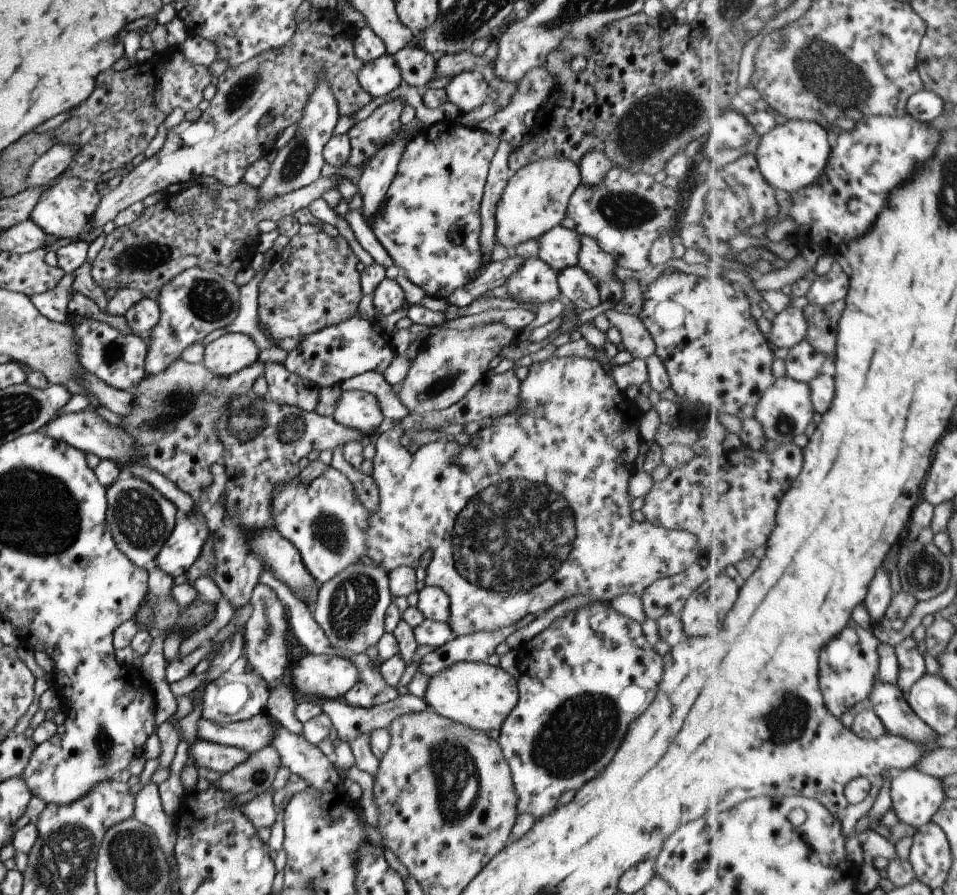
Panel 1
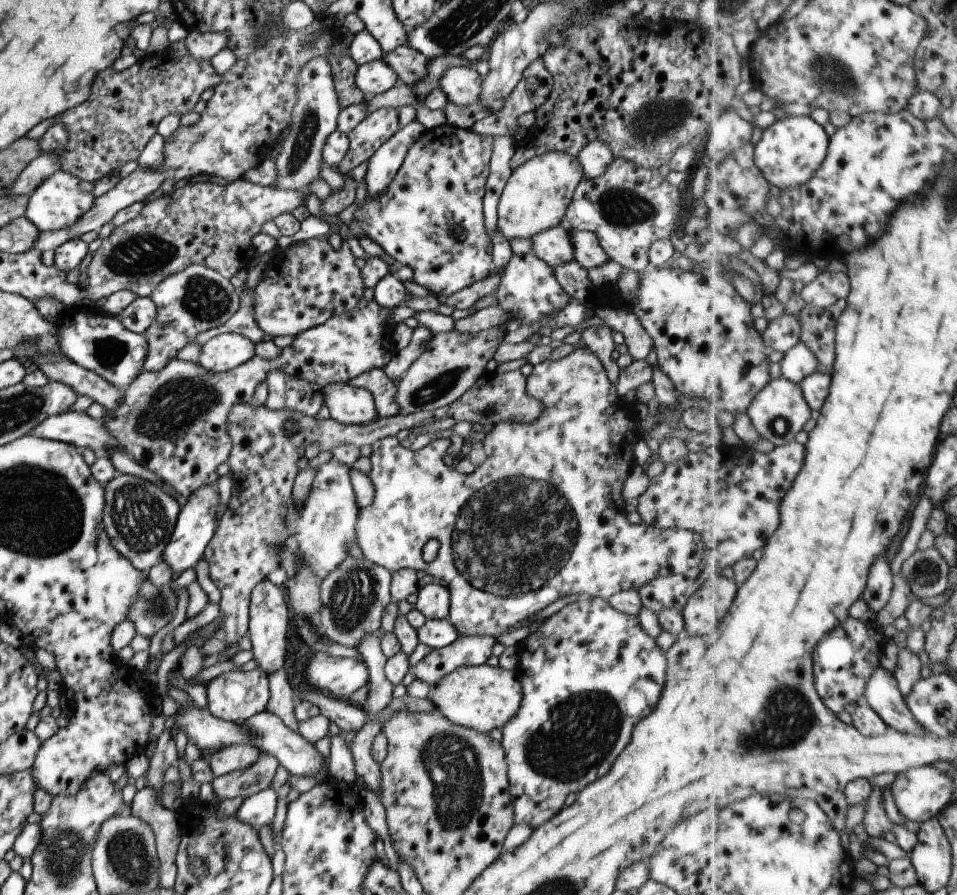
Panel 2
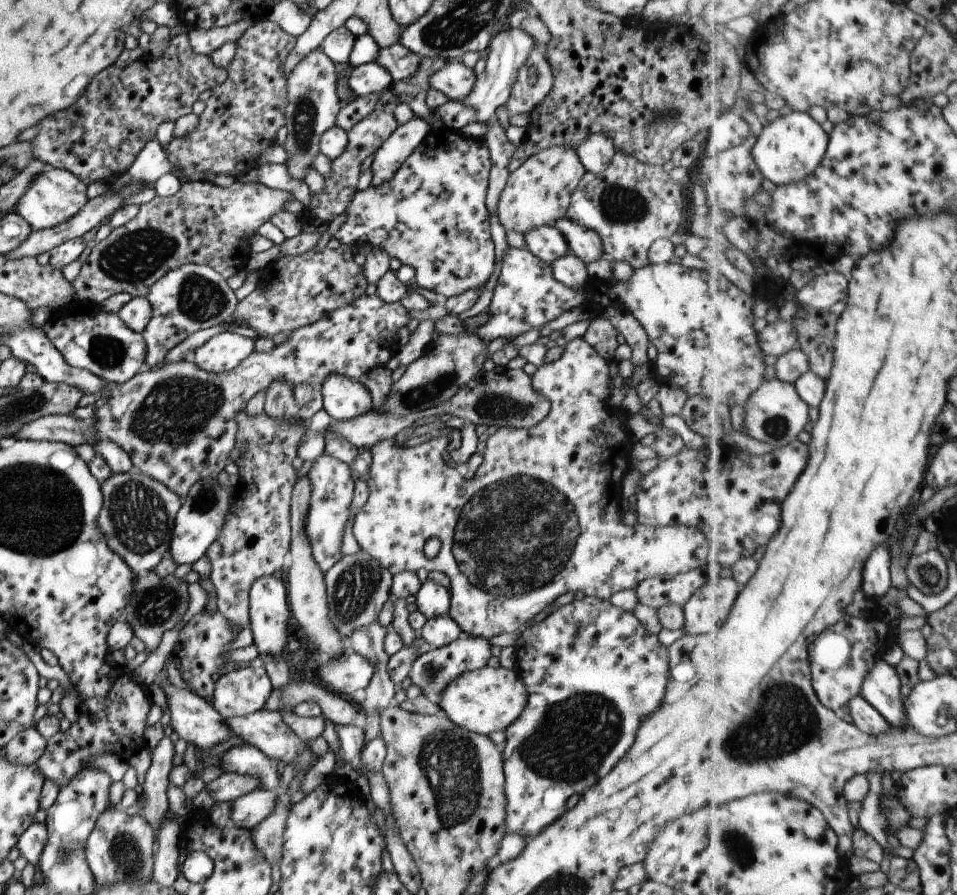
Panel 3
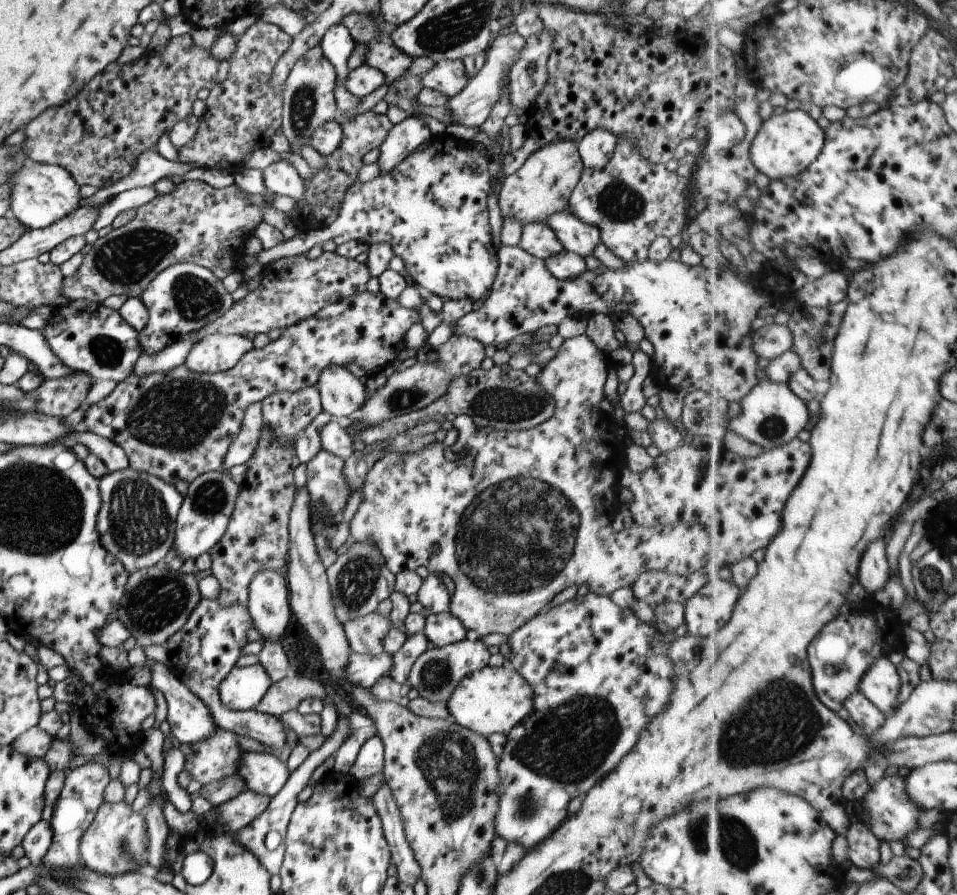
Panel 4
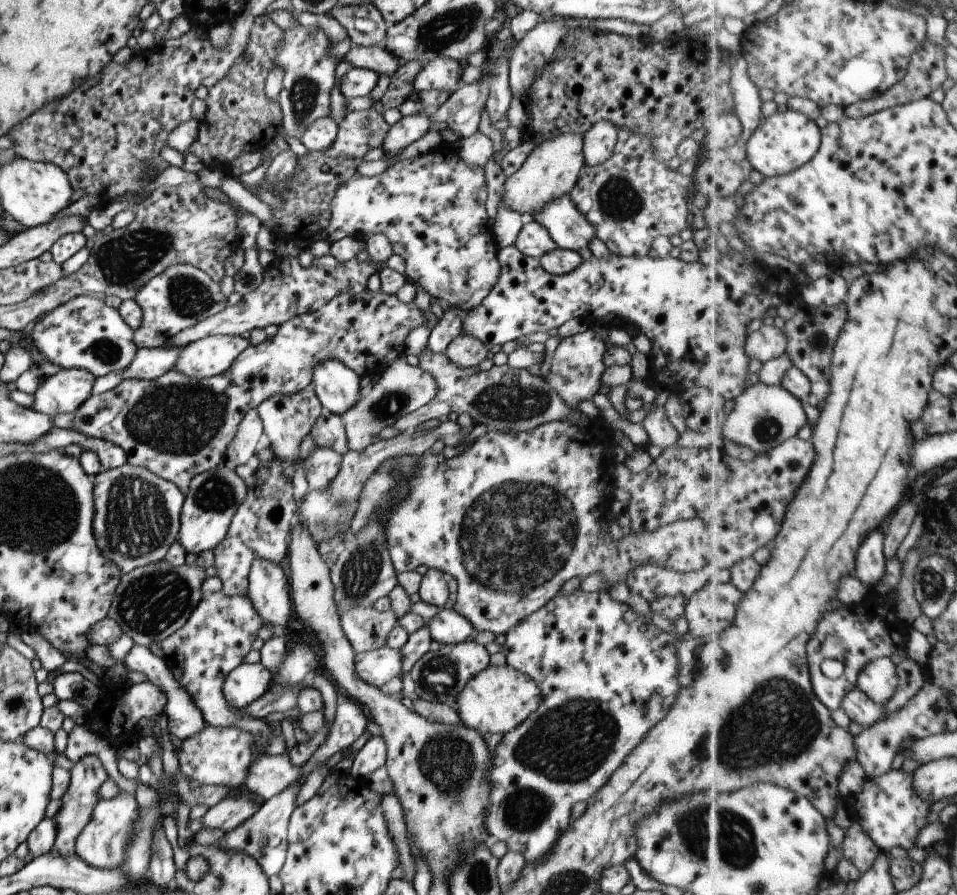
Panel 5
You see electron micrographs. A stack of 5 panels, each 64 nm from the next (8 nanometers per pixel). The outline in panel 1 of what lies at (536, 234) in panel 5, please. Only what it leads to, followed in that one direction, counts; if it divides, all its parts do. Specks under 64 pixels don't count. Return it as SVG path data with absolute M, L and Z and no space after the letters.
M555 226L552 230L549 230L537 238L538 246L540 250L538 251L538 257L542 259L546 264L549 264L555 271L559 272L564 270L564 268L572 268L572 266L579 266L579 254L580 254L580 234L575 230L565 229L563 226Z

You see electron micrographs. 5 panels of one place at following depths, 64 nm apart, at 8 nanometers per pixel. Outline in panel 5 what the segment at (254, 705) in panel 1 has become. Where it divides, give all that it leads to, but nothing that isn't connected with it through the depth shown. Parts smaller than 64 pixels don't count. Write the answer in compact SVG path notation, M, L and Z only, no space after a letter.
M261 662L239 664L223 680L224 698L231 707L241 710L256 702L269 689L272 675Z

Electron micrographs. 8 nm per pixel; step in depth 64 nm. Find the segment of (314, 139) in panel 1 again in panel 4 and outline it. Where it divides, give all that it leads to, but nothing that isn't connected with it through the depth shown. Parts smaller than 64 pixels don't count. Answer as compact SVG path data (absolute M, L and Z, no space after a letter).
M320 44L310 48L302 58L296 60L294 68L282 86L283 121L282 132L290 144L290 152L300 156L303 147L312 146L312 134L316 128L326 126L335 118L336 99L334 87L336 86L336 69L324 56Z

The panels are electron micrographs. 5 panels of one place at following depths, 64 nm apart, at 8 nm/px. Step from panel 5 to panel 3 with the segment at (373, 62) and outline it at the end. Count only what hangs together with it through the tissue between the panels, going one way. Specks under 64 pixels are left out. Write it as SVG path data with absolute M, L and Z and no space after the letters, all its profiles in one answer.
M394 43L388 48L381 48L376 62L388 70L395 82L406 80L416 74L420 68L421 56L410 52L408 48L400 43Z

